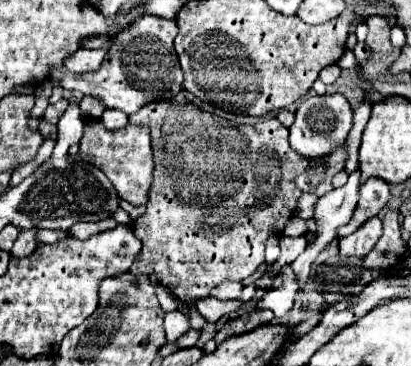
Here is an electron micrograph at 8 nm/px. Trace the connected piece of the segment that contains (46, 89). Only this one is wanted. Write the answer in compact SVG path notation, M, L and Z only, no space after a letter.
M50 81L40 83L34 89L34 95L36 95L36 103L34 103L34 109L32 109L32 115L30 117L42 117L44 109L48 107L48 97L52 95L52 83Z

